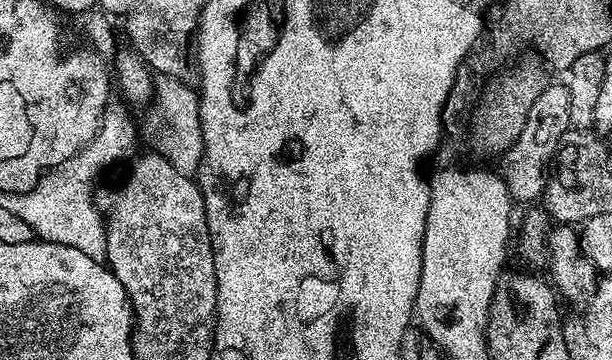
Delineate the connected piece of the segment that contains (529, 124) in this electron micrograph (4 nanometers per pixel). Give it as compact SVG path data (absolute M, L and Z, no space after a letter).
M547 83L546 89L532 102L532 110L528 110L528 118L524 122L524 130L507 152L501 153L502 168L500 175L504 183L512 186L512 196L515 201L529 205L537 201L546 191L548 169L551 167L554 154L558 151L560 138L569 132L570 111L568 110L568 90L565 83Z

